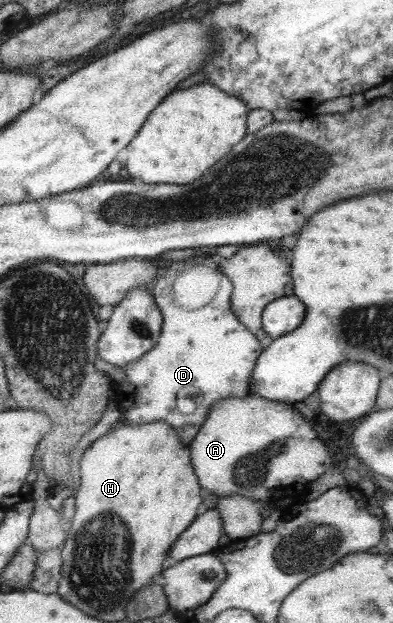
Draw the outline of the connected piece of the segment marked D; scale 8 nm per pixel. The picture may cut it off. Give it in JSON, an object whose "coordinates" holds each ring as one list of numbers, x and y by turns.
{"coordinates":[[211,255,193,257,184,261,172,262,173,265,159,270,158,277,149,286,154,296,154,302,162,314,162,330,153,349,135,362,123,367,123,382,117,385,116,404,120,410,120,418,125,425,141,426,145,423,164,421,173,428,175,436,188,445,198,434,206,419,207,408,217,401,231,399,231,397,245,397,250,394,251,373,259,354,265,350,261,343,239,321,230,310,230,295,233,293,233,284,230,279,216,266,216,258]]}

